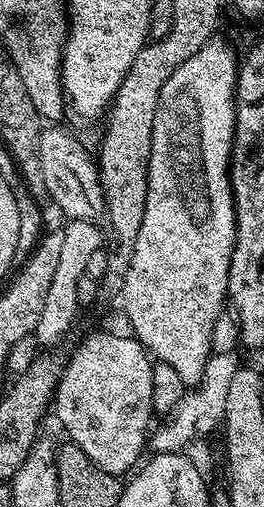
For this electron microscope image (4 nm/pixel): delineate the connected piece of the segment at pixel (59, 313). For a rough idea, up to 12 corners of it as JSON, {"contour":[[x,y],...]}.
{"contour":[[90,218],[62,227],[61,256],[34,328],[55,348],[81,313],[77,283],[105,234]]}

